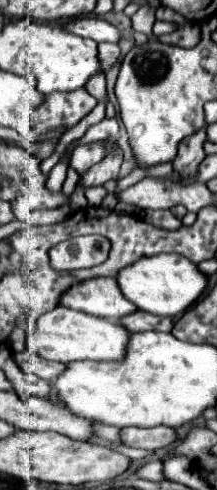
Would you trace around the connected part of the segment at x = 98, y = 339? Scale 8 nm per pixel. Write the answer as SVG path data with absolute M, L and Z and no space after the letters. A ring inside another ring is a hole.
M57 306L37 320L35 348L39 356L63 364L75 360L119 360L125 354L129 336L131 334L119 322Z

